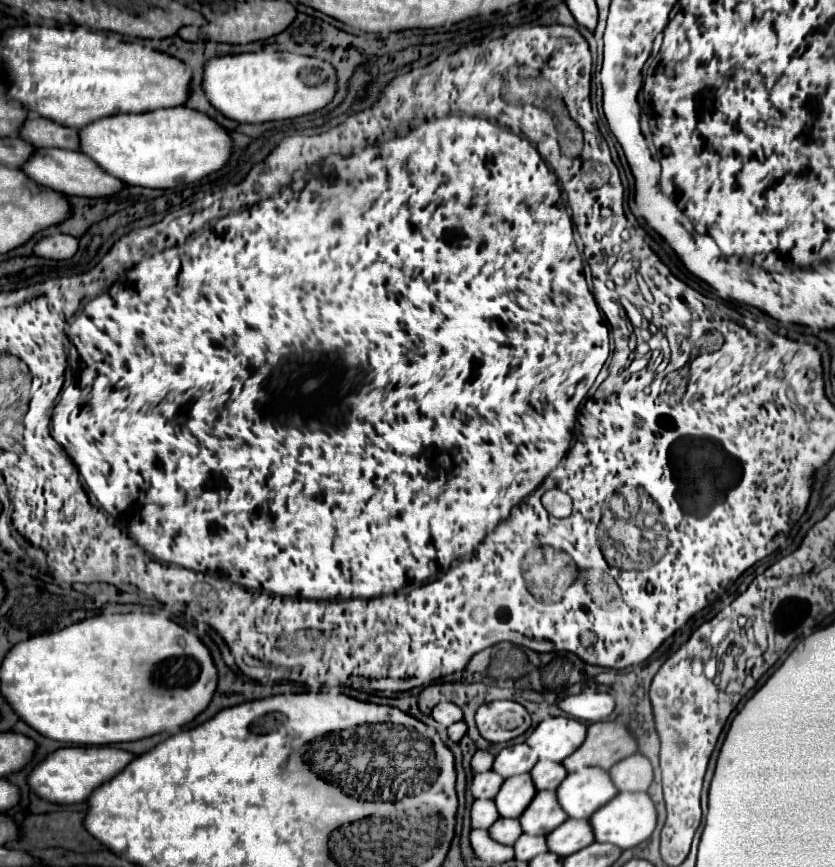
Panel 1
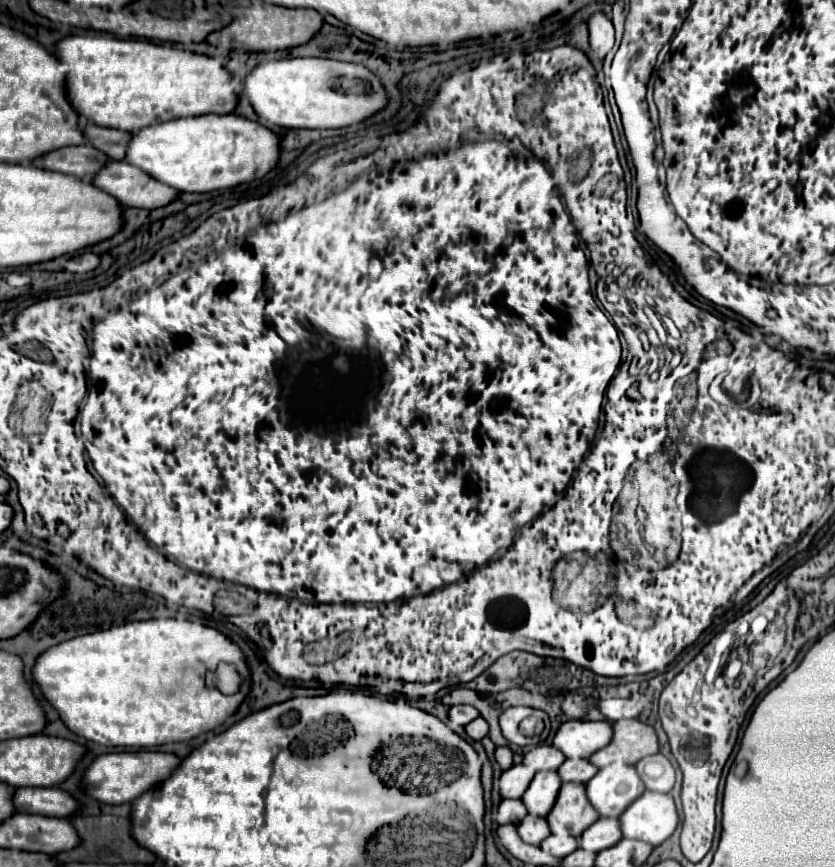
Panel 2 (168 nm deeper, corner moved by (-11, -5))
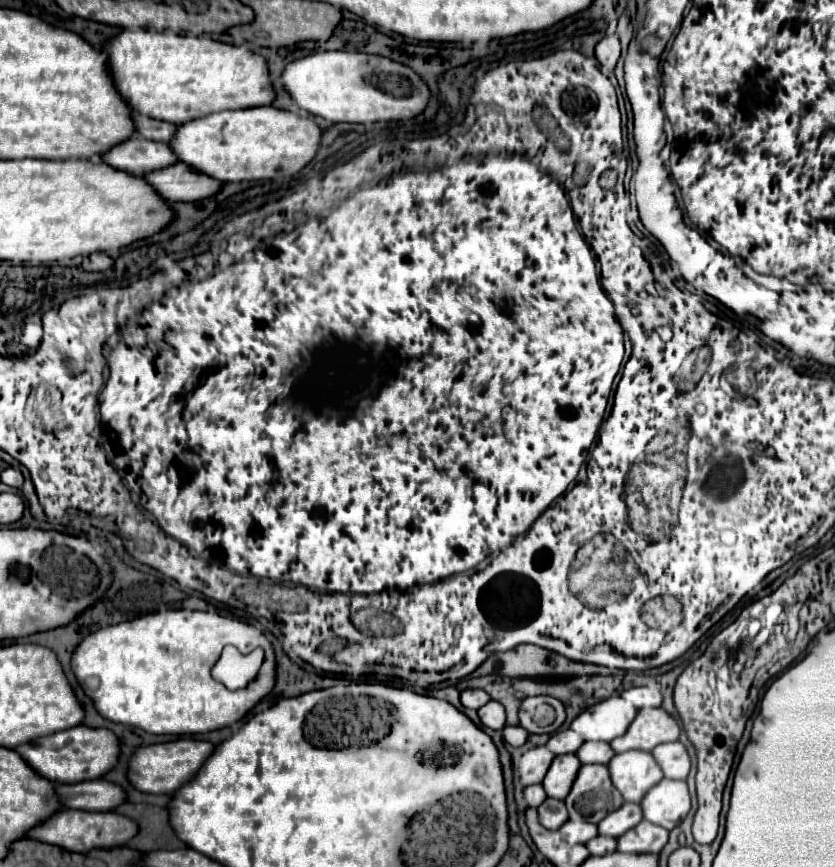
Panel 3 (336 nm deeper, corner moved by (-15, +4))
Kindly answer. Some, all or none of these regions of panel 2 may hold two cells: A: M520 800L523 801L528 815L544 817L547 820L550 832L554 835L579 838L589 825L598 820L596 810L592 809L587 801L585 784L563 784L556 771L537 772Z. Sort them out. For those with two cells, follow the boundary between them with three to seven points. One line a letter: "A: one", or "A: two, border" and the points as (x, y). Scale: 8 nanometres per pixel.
A: two, border (562, 783), (554, 803), (544, 817)

